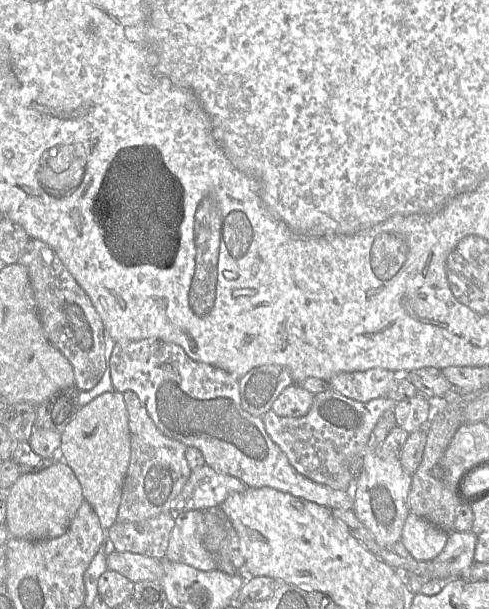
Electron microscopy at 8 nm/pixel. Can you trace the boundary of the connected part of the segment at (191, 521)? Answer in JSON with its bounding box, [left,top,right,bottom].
[166,510,216,571]

